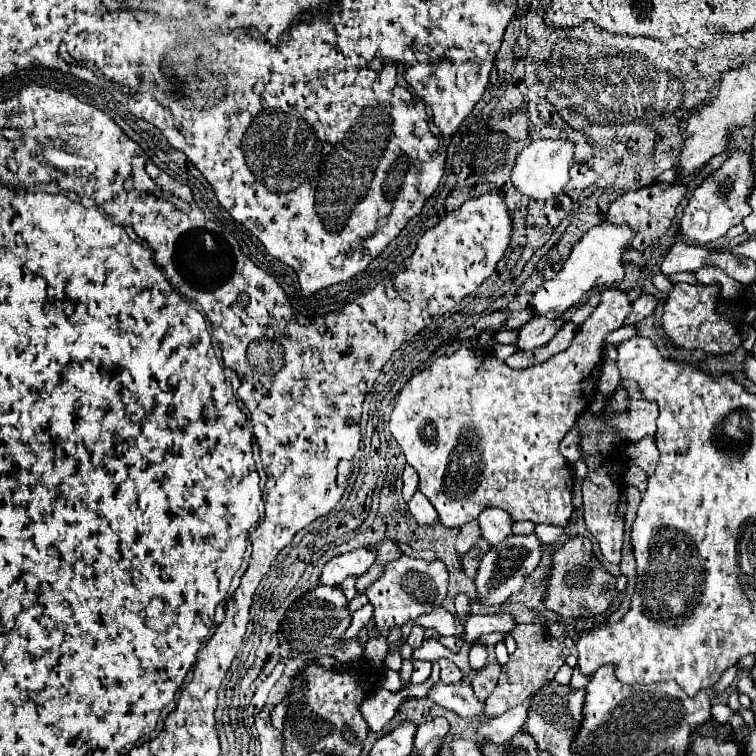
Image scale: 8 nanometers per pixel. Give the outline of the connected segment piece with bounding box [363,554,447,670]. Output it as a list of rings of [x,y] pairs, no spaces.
[[[403,554],[399,560],[389,562],[385,566],[385,574],[377,582],[373,582],[365,590],[365,594],[367,594],[369,602],[375,606],[373,618],[375,618],[377,636],[367,640],[363,658],[367,660],[369,666],[373,666],[375,670],[381,670],[383,660],[389,652],[387,636],[389,636],[391,628],[401,628],[407,622],[415,622],[421,614],[427,614],[427,612],[441,608],[441,602],[447,594],[447,568],[439,560],[425,562],[421,558],[411,558],[411,556]]]

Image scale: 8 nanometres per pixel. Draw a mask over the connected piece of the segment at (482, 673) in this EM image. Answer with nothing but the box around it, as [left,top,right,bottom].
[471,662,501,702]

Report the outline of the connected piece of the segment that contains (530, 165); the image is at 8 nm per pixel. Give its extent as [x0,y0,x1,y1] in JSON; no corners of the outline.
[511,138,575,200]

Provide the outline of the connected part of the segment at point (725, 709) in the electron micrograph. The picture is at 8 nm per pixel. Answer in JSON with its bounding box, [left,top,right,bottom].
[711,704,735,724]

